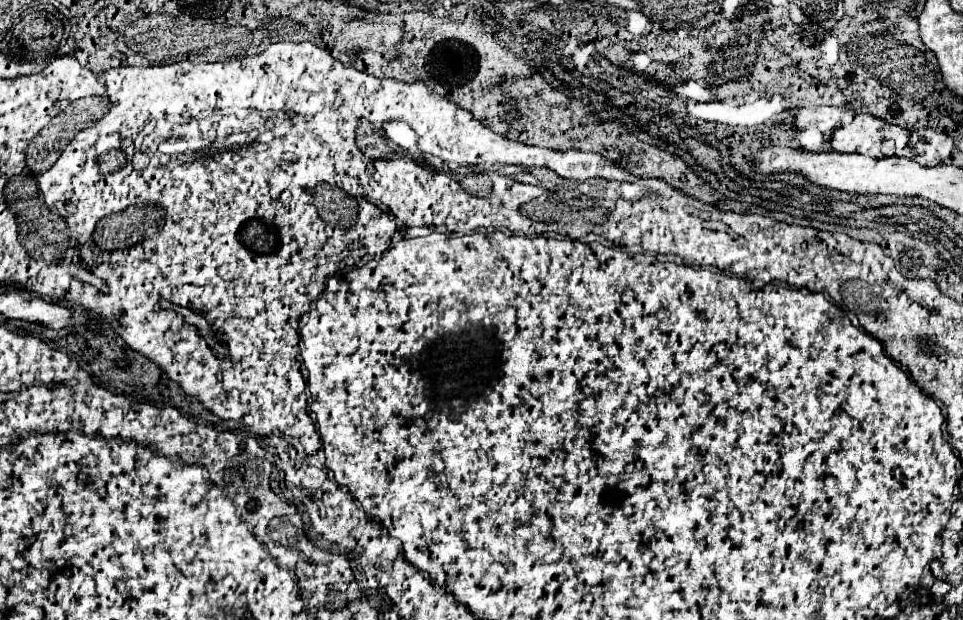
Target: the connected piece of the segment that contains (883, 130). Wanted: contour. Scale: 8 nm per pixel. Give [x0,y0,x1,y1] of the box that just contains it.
[831,114,909,158]

